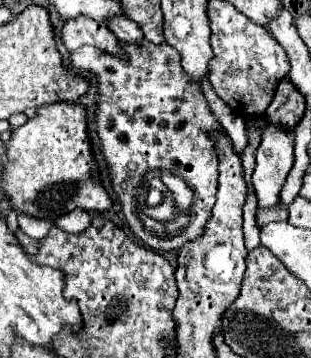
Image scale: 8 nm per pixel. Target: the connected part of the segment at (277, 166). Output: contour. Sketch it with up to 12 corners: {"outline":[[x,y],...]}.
{"outline":[[266,127],[252,175],[260,209],[272,209],[294,163],[294,135]]}

